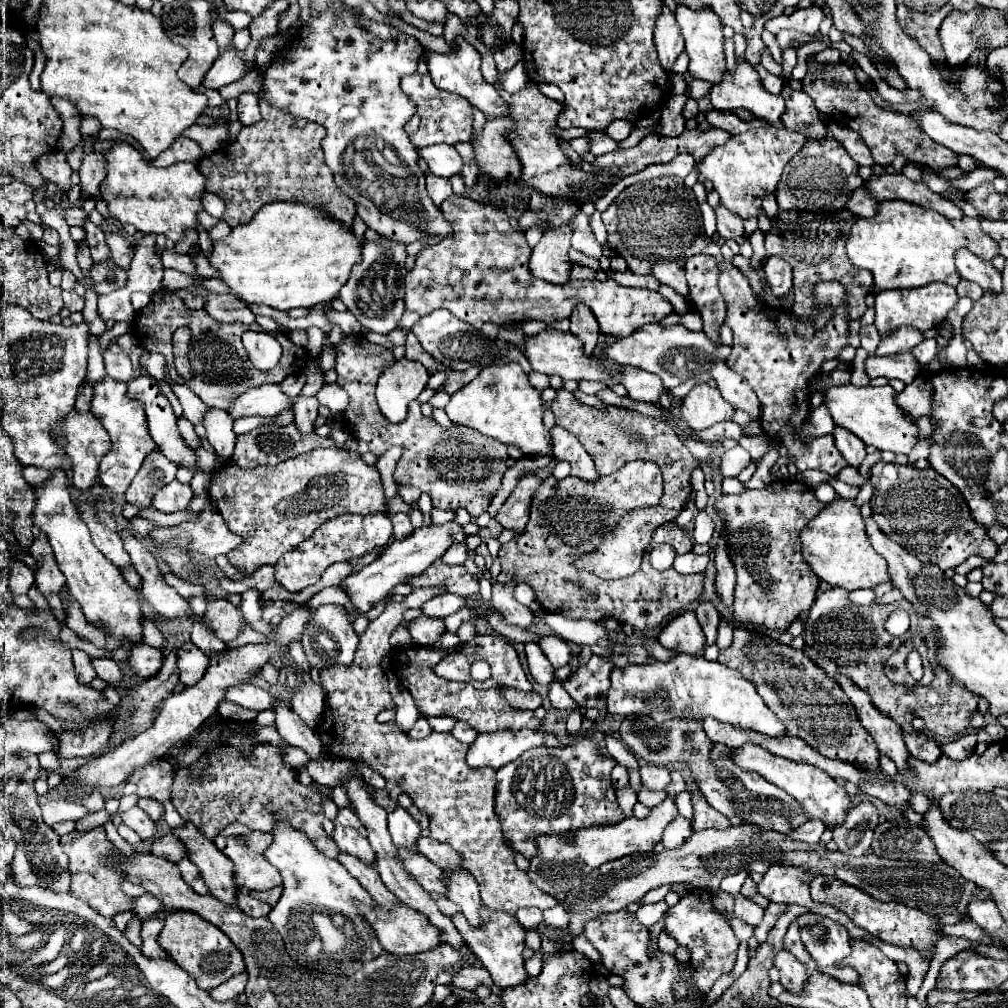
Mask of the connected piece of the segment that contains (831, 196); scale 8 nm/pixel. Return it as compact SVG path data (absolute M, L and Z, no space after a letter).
M838 140L806 142L804 148L786 164L780 186L778 186L778 206L780 210L800 210L800 212L836 212L842 208L842 200L848 202L850 194L860 188L864 180L858 176L858 164L848 156Z

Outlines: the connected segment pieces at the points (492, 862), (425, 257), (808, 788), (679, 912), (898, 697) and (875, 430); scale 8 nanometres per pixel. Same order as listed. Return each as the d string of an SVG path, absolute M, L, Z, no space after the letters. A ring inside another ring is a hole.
M416 588L402 602L388 602L386 610L372 620L368 630L360 636L354 662L348 666L336 664L334 668L320 670L320 686L324 688L326 698L322 718L314 732L318 732L322 748L326 748L326 758L362 762L390 782L410 782L410 796L414 796L414 804L430 816L430 834L438 842L450 844L464 858L464 868L476 878L482 902L488 908L502 910L510 916L526 906L536 906L540 910L552 908L558 900L538 890L530 878L516 868L514 852L504 850L500 822L494 814L496 770L470 768L466 764L468 744L456 742L450 734L434 732L424 740L410 740L396 724L374 722L378 712L394 704L388 692L388 678L380 668L382 656L390 650L388 638L394 628L404 622L406 610L420 610L422 604L436 594L436 588Z
M452 194L440 204L440 210L452 224L454 236L432 248L422 248L416 256L414 270L406 276L406 308L420 316L436 308L446 308L474 330L480 330L484 322L500 326L522 320L542 320L550 324L552 320L570 318L574 306L584 302L598 318L604 334L624 338L646 324L676 314L674 306L654 290L626 288L614 280L570 280L564 286L554 286L534 278L528 266L532 249L524 232L514 230L506 214L496 206Z
M746 744L738 750L734 750L732 760L740 766L746 768L750 772L758 772L762 774L770 784L776 784L778 788L786 790L790 796L794 796L800 804L804 814L808 816L808 820L822 820L826 824L828 830L832 830L834 826L842 824L842 820L846 818L846 812L852 806L852 800L848 796L848 792L844 790L844 786L840 786L834 778L826 776L826 772L822 772L820 768L814 768L812 764L802 764L802 762L792 762L780 756L774 756L770 752L766 752L764 748L758 748L754 744Z
M694 890L680 898L680 902L672 908L668 908L664 930L676 940L678 946L686 946L690 950L690 964L692 964L692 980L700 996L694 998L692 1006L700 1006L700 1000L704 994L710 992L712 984L722 976L728 974L736 962L736 950L738 950L738 938L734 936L728 920L712 906L710 892L706 890Z
M828 588L824 590L822 594L816 596L812 608L804 614L804 654L814 662L818 664L832 680L836 680L836 674L842 674L846 678L850 678L856 686L860 686L864 692L870 694L872 698L872 704L882 712L886 714L888 718L892 718L896 724L906 724L906 722L912 722L914 716L922 718L926 722L926 730L930 734L938 734L938 736L960 736L964 734L964 730L970 726L970 714L976 710L978 706L978 696L966 688L962 688L962 684L958 684L958 680L954 680L946 670L942 670L942 676L940 676L940 682L932 682L928 686L922 686L922 688L896 688L884 674L884 662L890 658L890 654L896 652L896 648L900 646L900 642L904 642L906 638L912 636L912 628L900 636L900 638L892 638L886 630L884 630L884 622L888 618L888 614L896 608L902 608L910 614L910 622L916 626L916 632L924 632L924 628L936 628L930 620L922 620L912 604L908 600L902 600L902 602L894 602L894 604L872 604L872 606L856 606L850 602L848 598L848 592L842 590L842 588Z
M836 386L826 394L826 404L832 414L836 426L842 426L856 434L866 446L874 446L878 450L890 450L896 454L910 454L910 450L918 444L918 426L906 412L896 404L896 392L888 386Z

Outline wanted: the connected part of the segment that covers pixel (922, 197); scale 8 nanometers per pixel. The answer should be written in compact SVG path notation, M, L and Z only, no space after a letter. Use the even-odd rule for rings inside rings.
M882 174L868 182L870 192L876 200L904 200L926 210L936 210L948 220L964 218L964 212L944 196L930 192L922 182L908 180L904 174Z

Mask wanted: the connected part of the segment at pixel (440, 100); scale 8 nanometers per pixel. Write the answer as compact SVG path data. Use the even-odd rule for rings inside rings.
M418 72L402 78L402 90L406 92L406 96L410 96L410 100L414 100L420 116L420 128L416 134L410 136L416 148L424 148L430 144L468 142L472 138L472 106L458 94L450 94L436 88L428 74L422 76Z

